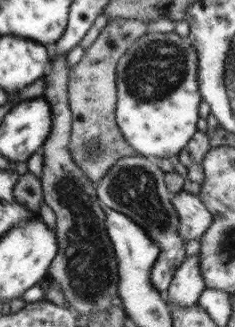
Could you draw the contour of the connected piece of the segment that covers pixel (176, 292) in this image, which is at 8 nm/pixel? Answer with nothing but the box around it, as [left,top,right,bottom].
[168,255,206,306]

